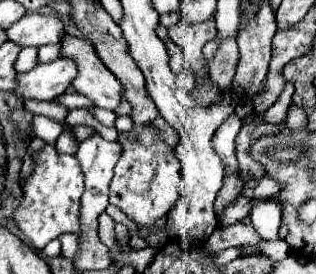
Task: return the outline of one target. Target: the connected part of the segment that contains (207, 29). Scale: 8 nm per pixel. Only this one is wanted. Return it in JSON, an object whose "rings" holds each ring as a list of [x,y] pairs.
{"rings":[[[215,17],[203,23],[187,23],[185,19],[181,19],[177,25],[169,27],[167,31],[169,31],[169,39],[173,39],[181,47],[187,67],[193,73],[203,71],[203,67],[207,65],[207,61],[203,63],[203,45],[213,39]]]}

